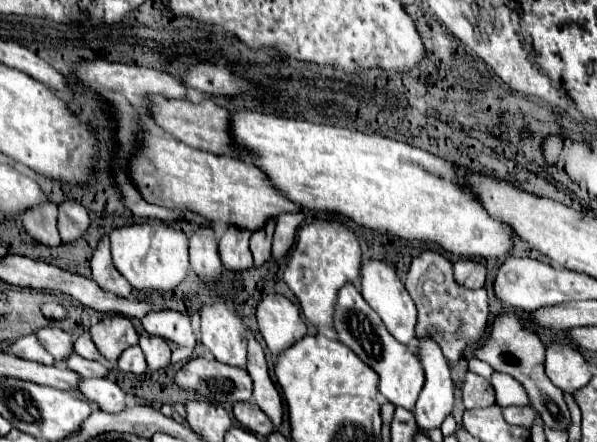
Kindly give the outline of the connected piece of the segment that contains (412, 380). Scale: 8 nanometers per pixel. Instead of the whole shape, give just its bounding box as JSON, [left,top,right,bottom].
[335,285,423,411]

